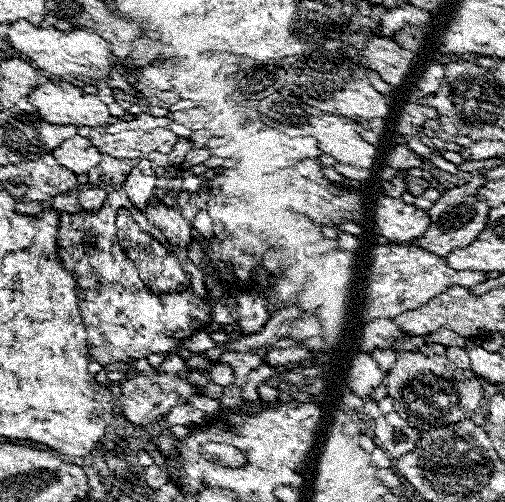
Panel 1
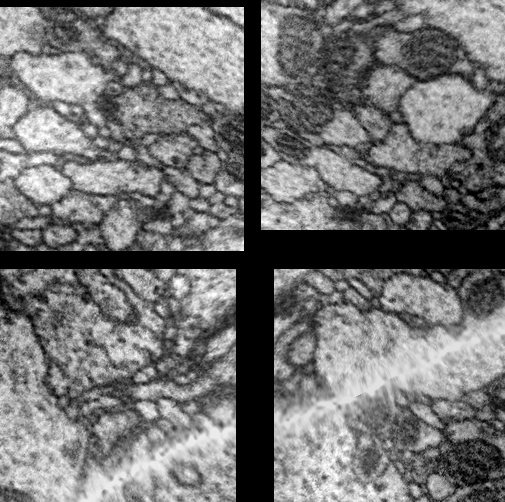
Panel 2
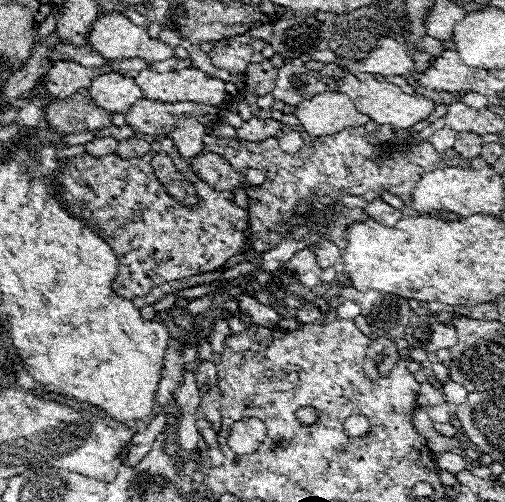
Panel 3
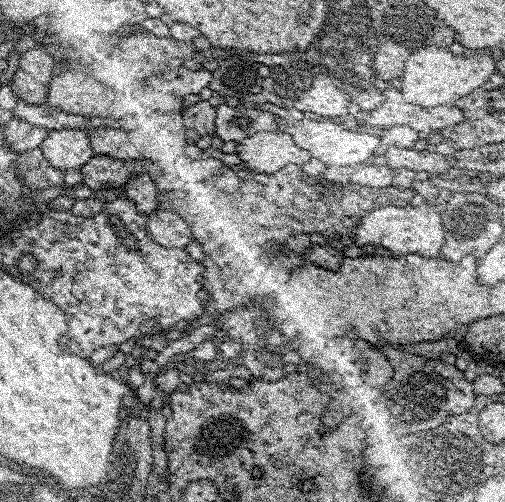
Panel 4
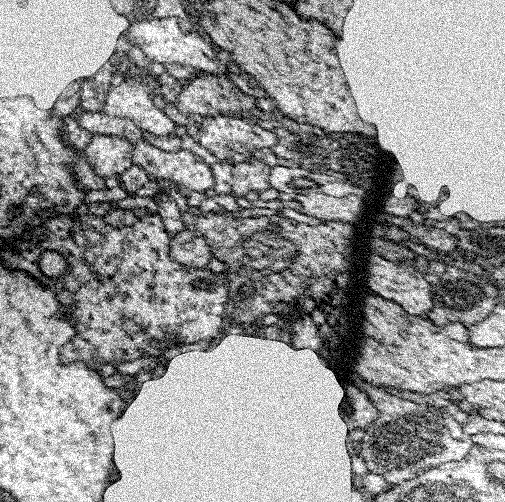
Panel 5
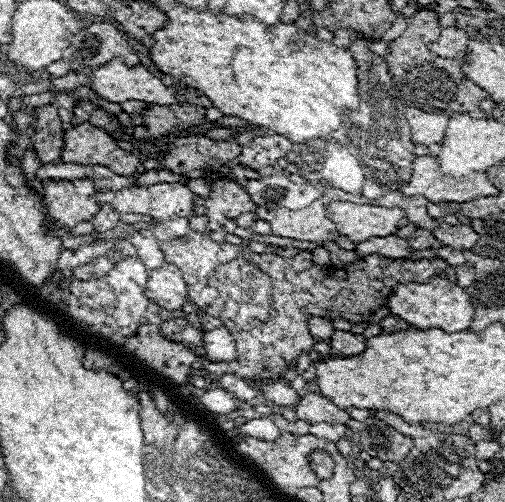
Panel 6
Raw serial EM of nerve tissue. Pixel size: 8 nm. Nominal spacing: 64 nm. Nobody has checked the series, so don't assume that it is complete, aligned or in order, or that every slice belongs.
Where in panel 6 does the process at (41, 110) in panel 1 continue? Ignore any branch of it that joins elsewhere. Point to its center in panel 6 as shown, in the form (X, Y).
(84, 144)

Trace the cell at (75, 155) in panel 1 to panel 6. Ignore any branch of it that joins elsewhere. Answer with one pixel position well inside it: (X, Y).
(70, 203)

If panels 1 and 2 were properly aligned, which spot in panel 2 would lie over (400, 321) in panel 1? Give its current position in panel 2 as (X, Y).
(463, 400)

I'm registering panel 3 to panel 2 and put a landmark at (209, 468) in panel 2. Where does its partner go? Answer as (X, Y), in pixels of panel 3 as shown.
(273, 375)

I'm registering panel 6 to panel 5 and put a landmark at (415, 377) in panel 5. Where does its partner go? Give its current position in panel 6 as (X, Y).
(448, 403)

